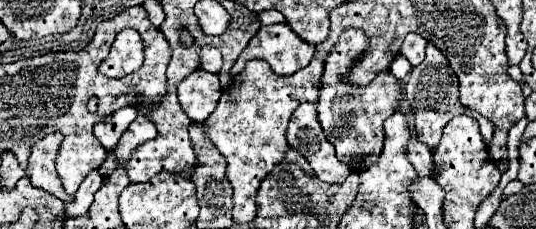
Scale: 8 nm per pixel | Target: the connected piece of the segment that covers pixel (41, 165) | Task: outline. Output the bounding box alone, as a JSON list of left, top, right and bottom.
[28,133,74,203]

